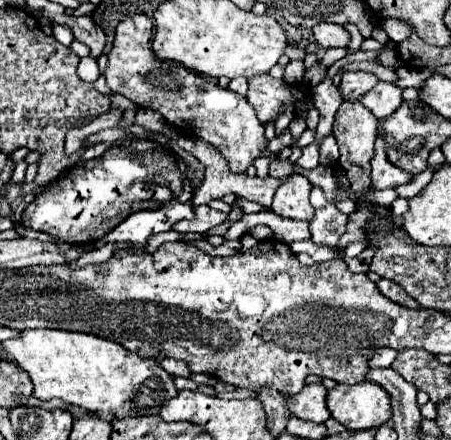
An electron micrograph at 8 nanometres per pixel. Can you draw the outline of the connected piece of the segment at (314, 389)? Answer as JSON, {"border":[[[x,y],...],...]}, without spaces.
{"border":[[[320,383],[306,385],[302,393],[290,395],[286,399],[286,409],[292,417],[312,423],[324,423],[330,417],[330,411],[326,409],[326,389]]]}

